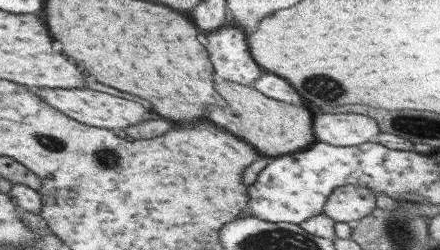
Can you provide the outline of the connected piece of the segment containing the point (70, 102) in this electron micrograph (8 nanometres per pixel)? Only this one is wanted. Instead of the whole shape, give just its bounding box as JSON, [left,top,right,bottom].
[32,87,158,132]

